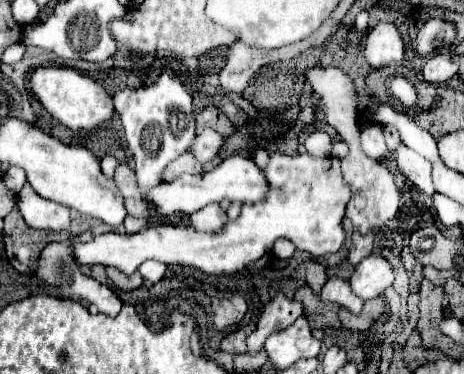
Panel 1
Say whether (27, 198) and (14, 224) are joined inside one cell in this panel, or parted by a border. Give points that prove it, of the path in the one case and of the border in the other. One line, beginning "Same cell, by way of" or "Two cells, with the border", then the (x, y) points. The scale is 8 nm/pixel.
Two cells, with the border (17, 206), (20, 213), (22, 213), (24, 221), (32, 229), (61, 231), (69, 230), (72, 227)

